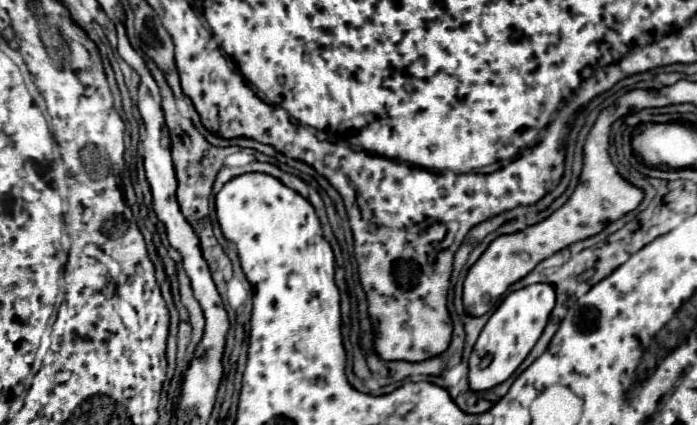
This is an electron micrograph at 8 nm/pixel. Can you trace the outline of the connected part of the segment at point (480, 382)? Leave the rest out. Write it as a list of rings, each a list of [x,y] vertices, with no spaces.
[[[530,284],[526,288],[510,292],[502,300],[502,304],[494,310],[494,314],[482,328],[480,338],[470,356],[470,390],[490,390],[514,374],[516,366],[524,362],[524,356],[540,338],[555,303],[556,293],[550,284]]]

